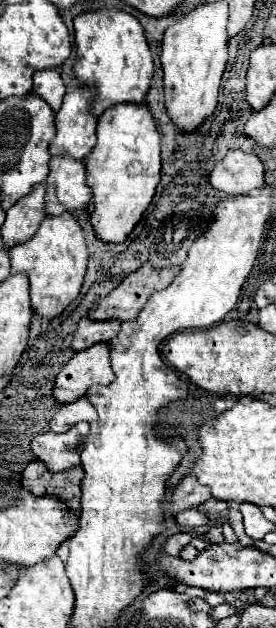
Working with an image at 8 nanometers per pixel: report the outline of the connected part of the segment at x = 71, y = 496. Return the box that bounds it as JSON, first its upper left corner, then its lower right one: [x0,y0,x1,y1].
[21,461,83,503]

